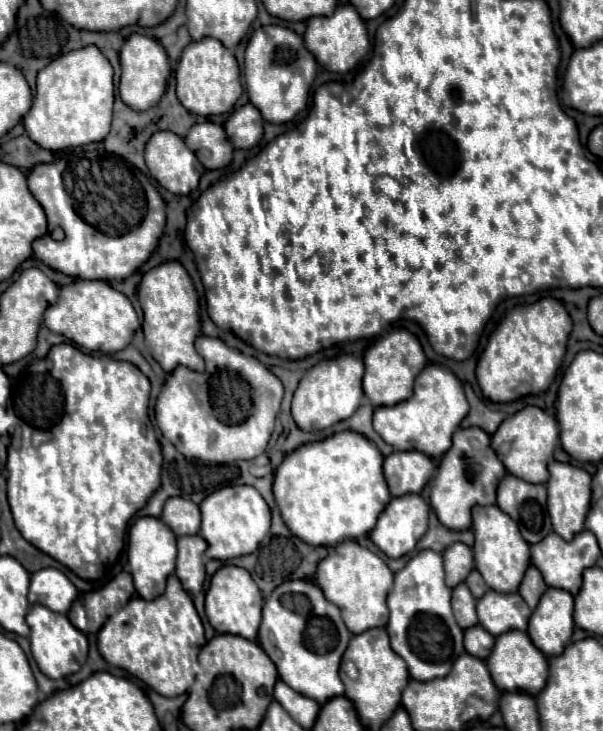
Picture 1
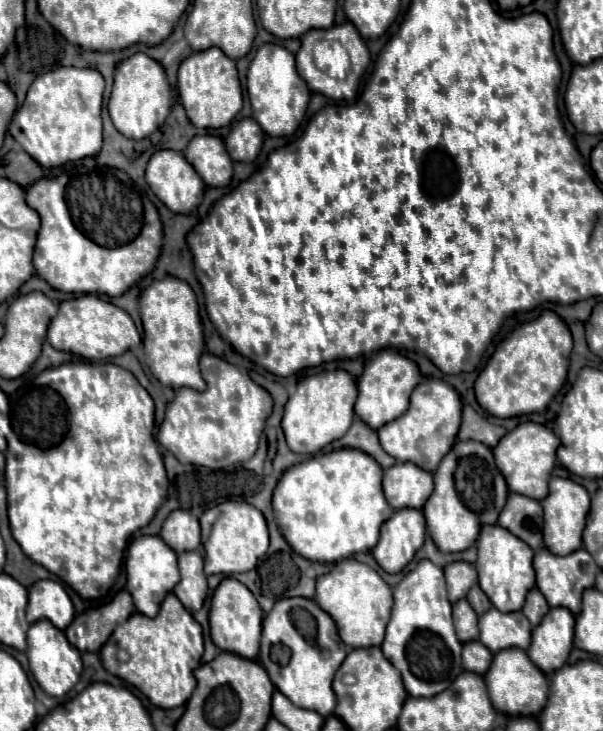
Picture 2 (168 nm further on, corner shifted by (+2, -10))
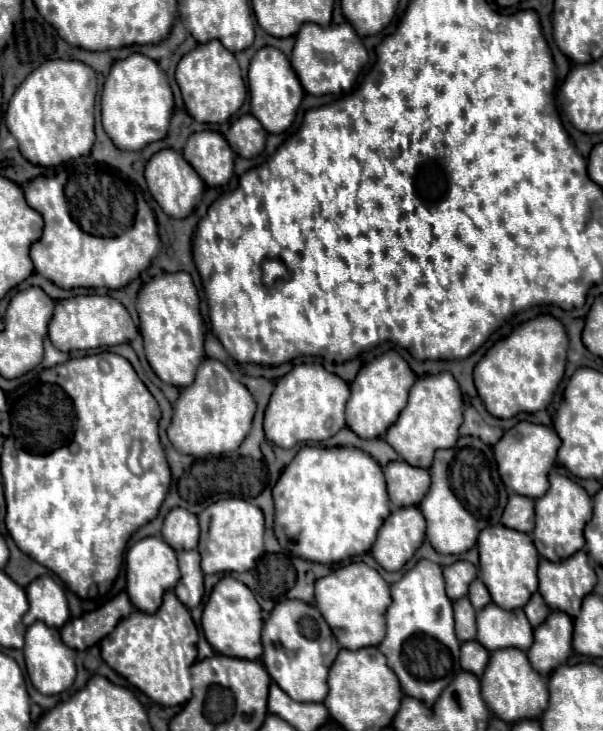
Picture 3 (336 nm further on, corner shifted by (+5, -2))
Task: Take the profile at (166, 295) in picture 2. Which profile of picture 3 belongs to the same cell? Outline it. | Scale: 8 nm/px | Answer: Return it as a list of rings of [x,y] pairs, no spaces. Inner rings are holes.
[[[188,272],[160,274],[142,286],[136,302],[139,331],[144,338],[146,358],[156,376],[172,386],[184,388],[194,382],[196,368],[204,358],[204,332],[200,298]]]

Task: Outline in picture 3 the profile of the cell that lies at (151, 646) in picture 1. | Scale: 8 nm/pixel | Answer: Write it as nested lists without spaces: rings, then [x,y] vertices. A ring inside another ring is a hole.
[[[166,592],[162,606],[154,614],[146,614],[140,610],[134,610],[128,618],[122,618],[116,624],[116,630],[108,634],[100,642],[102,646],[102,658],[104,662],[122,674],[130,684],[140,688],[150,700],[162,704],[162,706],[176,706],[176,704],[186,704],[190,694],[190,666],[196,662],[196,642],[198,642],[198,630],[194,626],[194,620],[188,612],[188,608],[176,598],[174,592]]]

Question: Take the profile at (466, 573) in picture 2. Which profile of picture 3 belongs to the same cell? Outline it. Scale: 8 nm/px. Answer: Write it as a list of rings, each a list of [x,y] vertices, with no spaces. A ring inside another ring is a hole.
[[[458,560],[450,566],[444,568],[444,580],[446,580],[446,594],[450,600],[462,598],[468,594],[468,586],[470,582],[476,578],[476,568],[466,562],[466,560]]]

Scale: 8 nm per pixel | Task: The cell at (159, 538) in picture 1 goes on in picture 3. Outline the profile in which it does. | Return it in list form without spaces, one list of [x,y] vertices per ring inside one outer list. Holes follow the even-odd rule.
[[[160,536],[142,538],[126,552],[126,592],[138,610],[148,614],[156,612],[164,592],[172,590],[178,580],[180,580],[180,570],[176,562],[176,552]]]

